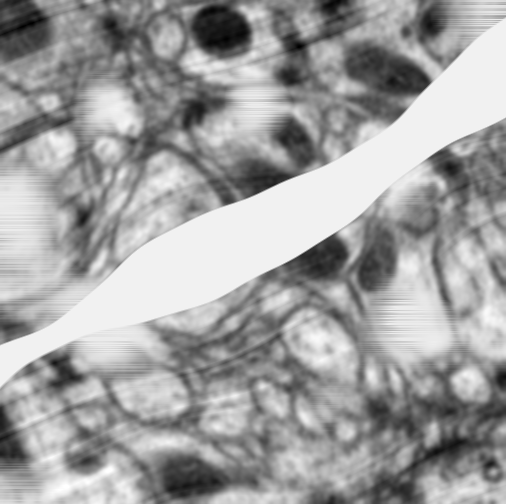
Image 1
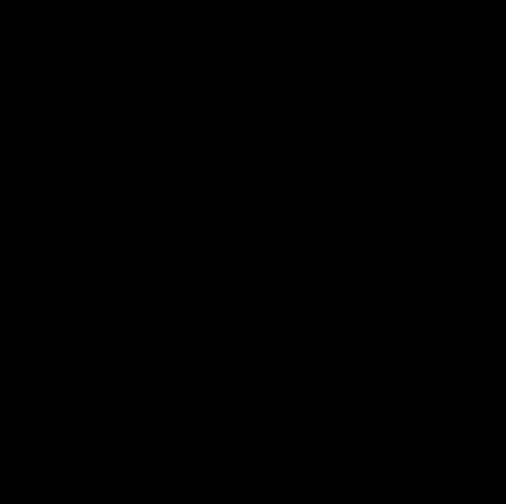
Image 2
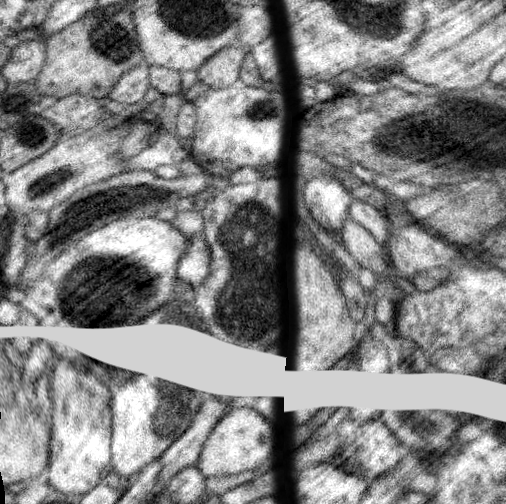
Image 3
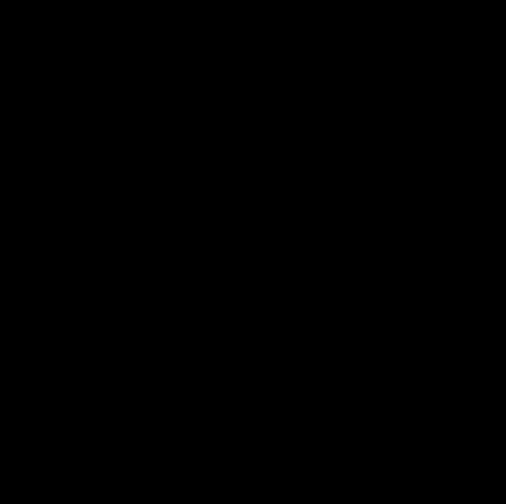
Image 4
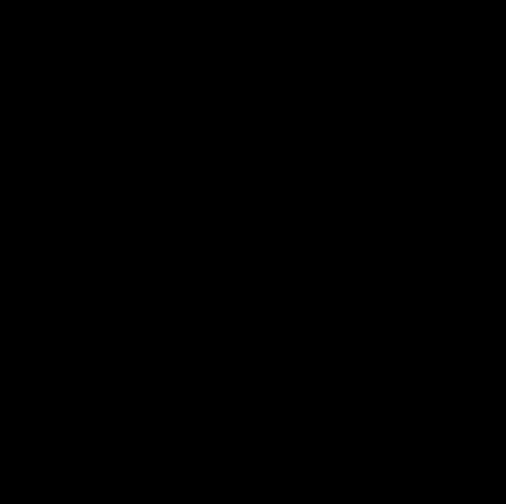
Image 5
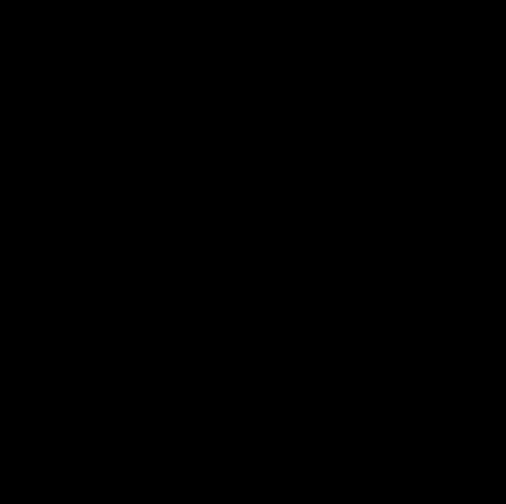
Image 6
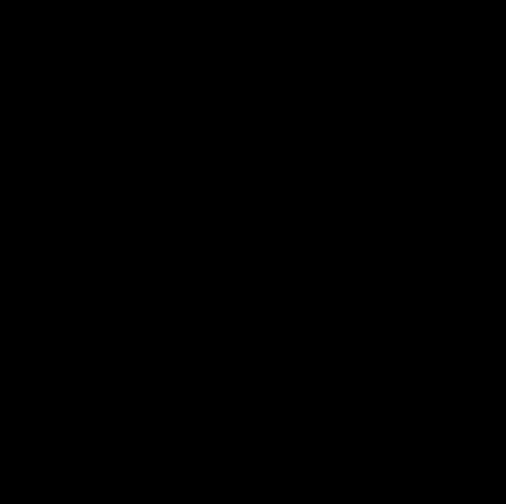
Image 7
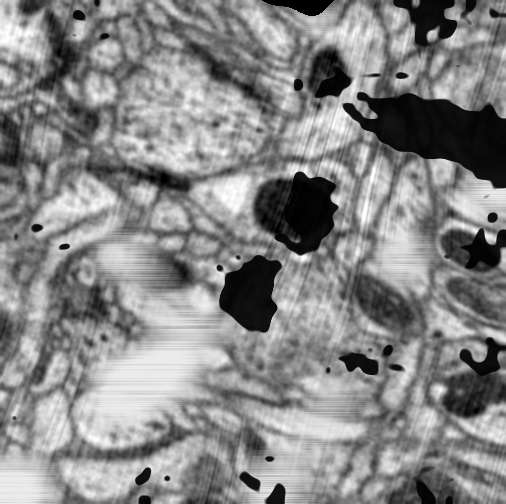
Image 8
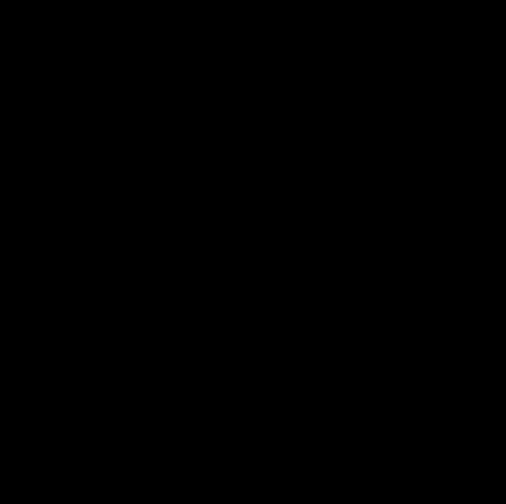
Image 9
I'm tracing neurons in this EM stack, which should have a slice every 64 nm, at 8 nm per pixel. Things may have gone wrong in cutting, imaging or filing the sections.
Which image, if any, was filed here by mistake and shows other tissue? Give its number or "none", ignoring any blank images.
8

